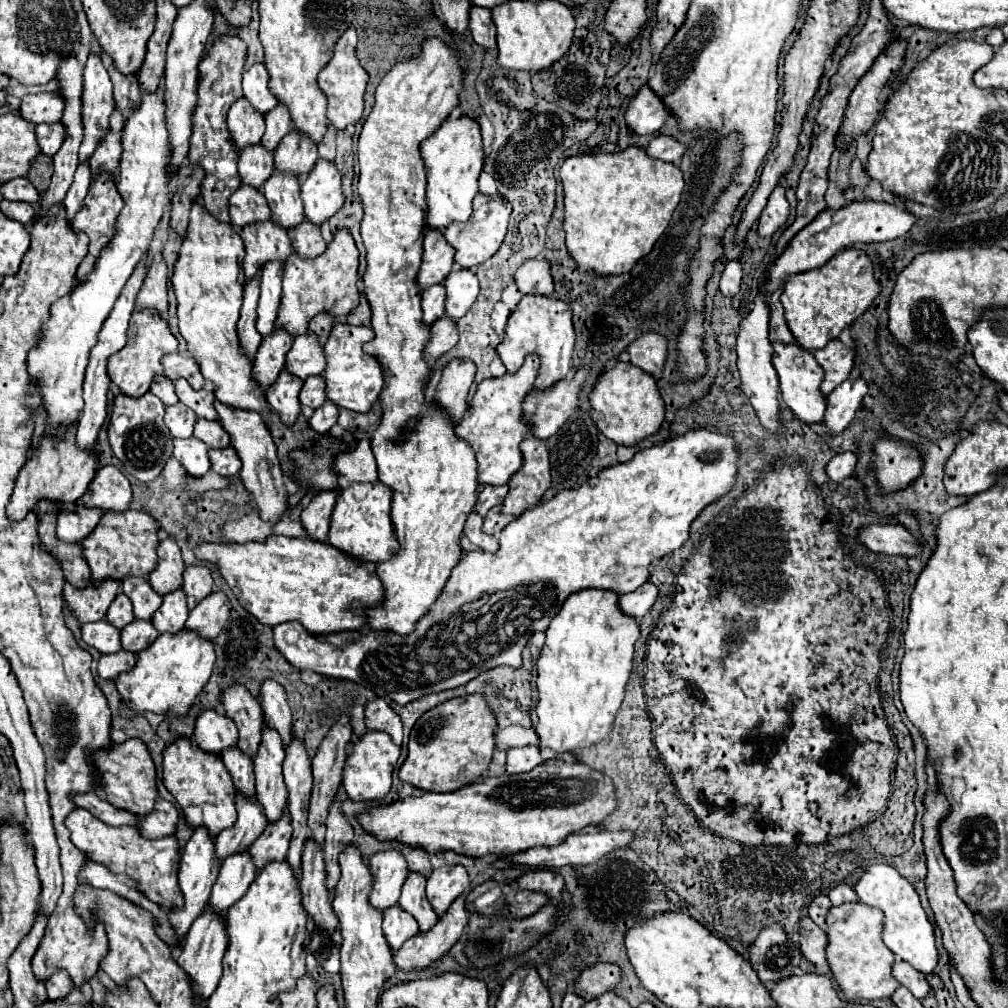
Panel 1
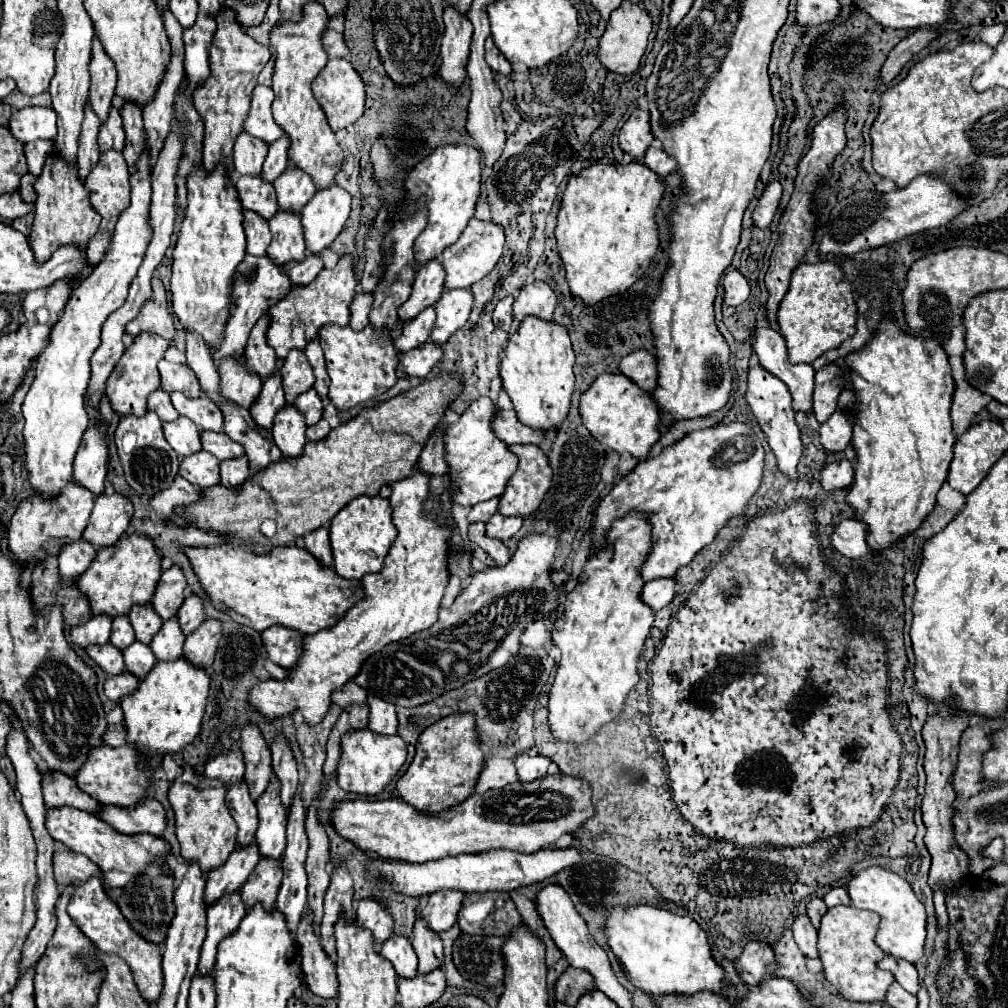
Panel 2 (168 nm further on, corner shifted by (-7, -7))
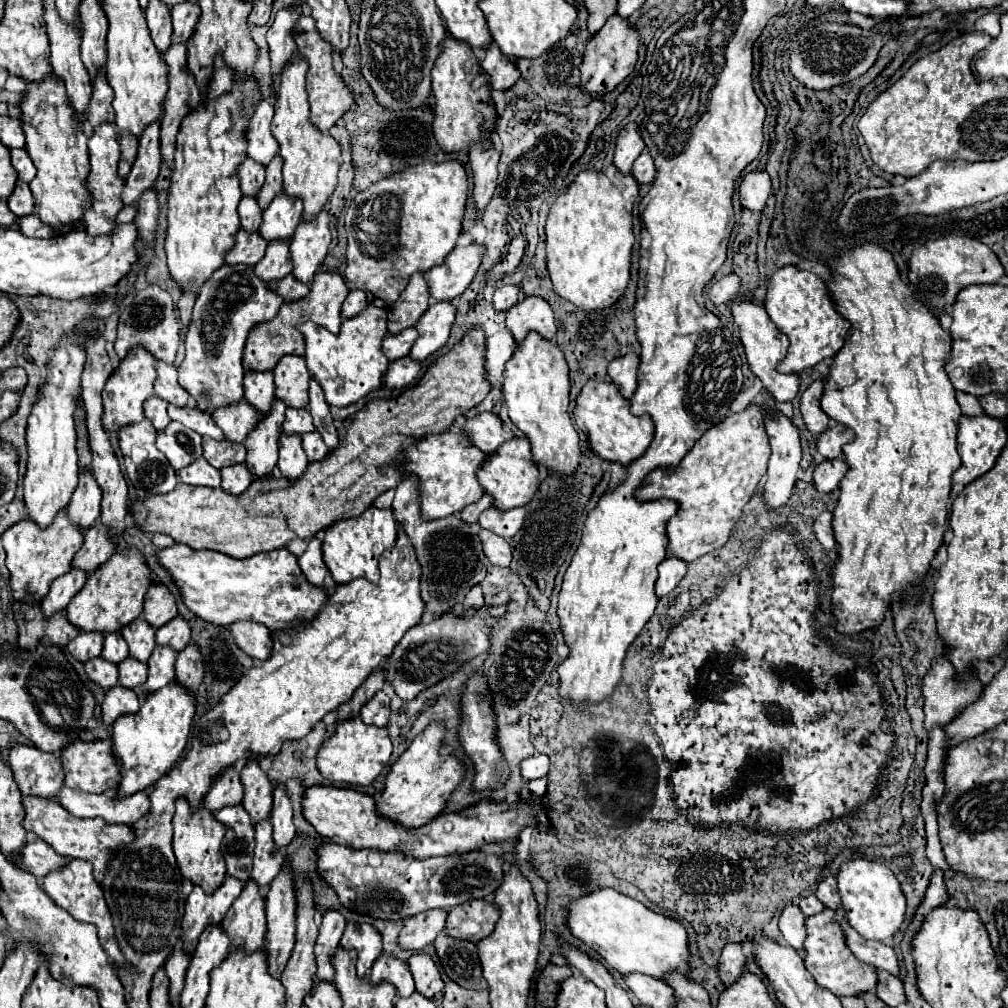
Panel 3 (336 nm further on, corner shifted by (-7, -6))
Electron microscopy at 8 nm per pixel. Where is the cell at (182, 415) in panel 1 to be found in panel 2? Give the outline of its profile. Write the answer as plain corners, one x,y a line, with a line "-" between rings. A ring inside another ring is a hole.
181,416
173,422
165,422
163,434
165,434
165,440
169,442
169,446
181,458
187,458
187,456
201,450
201,440
199,440
201,430
193,424
193,420
187,420
187,418

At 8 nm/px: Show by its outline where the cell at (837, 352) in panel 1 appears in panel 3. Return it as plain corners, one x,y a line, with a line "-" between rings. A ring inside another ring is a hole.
815,379
805,393
801,395
801,413
803,413
803,421
807,425
807,429
813,435
823,433
829,427
829,417
825,415
825,411
821,409
819,401
823,395
823,379

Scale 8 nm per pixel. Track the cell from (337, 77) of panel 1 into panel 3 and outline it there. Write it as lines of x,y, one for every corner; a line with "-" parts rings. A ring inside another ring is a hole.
303,15
293,31
295,43
299,53
309,61
309,73
307,73
307,93
309,93
309,105
311,105
311,123
315,123
315,127
325,133
329,131
337,119
341,119
355,103
353,99
353,91
351,87
345,83
343,77
339,77
333,69
333,61
331,61
331,51
333,47
329,45
329,41
325,41
317,27
315,27
315,19
311,15

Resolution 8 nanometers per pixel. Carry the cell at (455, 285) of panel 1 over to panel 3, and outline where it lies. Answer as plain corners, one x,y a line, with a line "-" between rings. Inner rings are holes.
433,301
417,323
419,337
409,355
413,355
413,359
423,361
431,353
439,351
449,339
449,331
455,317
457,317
457,307
453,305
453,301

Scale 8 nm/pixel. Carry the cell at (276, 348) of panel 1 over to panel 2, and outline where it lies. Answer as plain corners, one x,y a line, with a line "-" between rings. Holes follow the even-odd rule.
275,372
273,376
269,376
263,382
263,390
257,396
257,402
251,408
251,416
257,422
257,426
271,430
273,428
273,420
277,416
277,412
287,404
283,388
281,388
281,376
279,372

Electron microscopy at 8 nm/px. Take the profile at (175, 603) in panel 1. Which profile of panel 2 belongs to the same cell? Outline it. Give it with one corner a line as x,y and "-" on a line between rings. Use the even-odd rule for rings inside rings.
171,618
163,622
161,630
155,634
151,642
151,652
155,654
157,662
171,662
171,660
181,658
183,642
185,642
185,636
181,636
177,618

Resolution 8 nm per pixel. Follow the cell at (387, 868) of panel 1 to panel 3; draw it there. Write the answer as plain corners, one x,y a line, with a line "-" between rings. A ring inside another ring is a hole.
349,921
339,945
345,947
345,949
357,949
357,953
359,953
357,973
361,977
365,977
365,973
371,969
371,965
375,963
375,959
383,951
381,941
383,941
383,937
373,925

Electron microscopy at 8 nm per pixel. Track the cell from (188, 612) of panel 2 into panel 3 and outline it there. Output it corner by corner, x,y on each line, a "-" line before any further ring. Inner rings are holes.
177,615
165,627
157,629
157,645
171,645
175,651
181,651
191,641
191,625
185,617

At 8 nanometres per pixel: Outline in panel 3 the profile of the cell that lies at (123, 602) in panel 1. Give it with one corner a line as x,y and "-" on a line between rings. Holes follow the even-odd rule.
113,631
113,633
105,635
105,645
103,645
101,655
105,659
109,659
111,663
121,663
129,655
129,645
125,645
125,639
119,631

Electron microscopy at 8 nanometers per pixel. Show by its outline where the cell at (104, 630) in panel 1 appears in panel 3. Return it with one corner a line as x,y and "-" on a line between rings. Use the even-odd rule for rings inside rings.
103,657
89,659
85,663
85,671
91,681
95,681
101,687
115,687
119,683
119,669
115,663
109,663

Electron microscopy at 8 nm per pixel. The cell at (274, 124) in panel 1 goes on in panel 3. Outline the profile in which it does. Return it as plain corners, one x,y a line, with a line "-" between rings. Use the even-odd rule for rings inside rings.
277,153
277,155
273,157
273,163
267,165
267,177
265,177
265,183
263,183
263,187
261,187
259,195
257,195
257,201
259,201
259,205
261,205
263,209
265,209
265,207
273,201
273,197
283,189
281,167
283,167
283,159
281,159
281,155

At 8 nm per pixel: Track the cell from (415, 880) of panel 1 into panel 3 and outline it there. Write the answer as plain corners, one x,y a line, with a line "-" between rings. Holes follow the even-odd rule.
415,953
409,959
409,967
415,979
415,989
423,995
437,997
443,991
443,981
439,975
439,969
431,955
427,953

